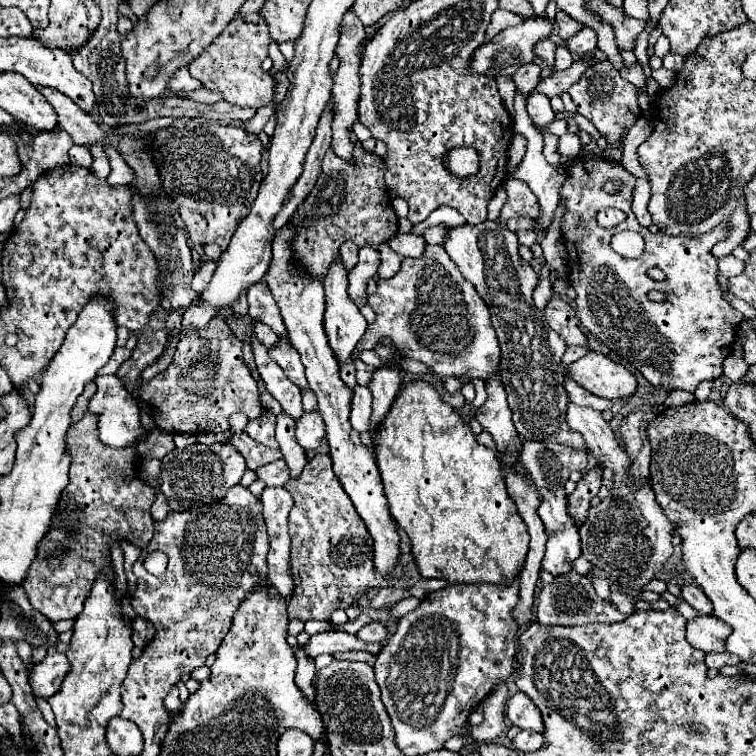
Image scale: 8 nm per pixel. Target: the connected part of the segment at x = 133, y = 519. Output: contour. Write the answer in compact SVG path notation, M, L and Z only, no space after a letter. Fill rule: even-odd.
M86 412L76 426L72 424L68 430L68 454L72 456L70 464L70 484L64 488L62 498L58 502L58 526L50 528L50 534L42 538L38 544L38 554L34 558L34 564L30 564L26 582L22 582L26 594L30 596L30 602L36 610L40 610L44 616L48 616L52 622L76 618L82 612L82 602L92 590L92 584L100 570L104 570L110 564L110 542L128 540L140 548L144 548L154 534L154 522L150 518L150 506L154 502L154 492L150 486L136 478L136 448L128 446L122 450L114 450L98 438L98 418L94 414Z

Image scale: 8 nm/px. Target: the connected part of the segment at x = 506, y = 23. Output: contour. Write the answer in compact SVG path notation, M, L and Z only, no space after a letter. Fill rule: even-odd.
M496 10L494 14L492 14L492 22L490 22L490 26L488 26L488 30L486 30L486 40L490 40L494 34L498 34L500 30L506 30L506 28L510 28L510 26L518 26L518 24L522 24L524 20L518 16L518 14L514 14L514 12L506 12L506 10Z

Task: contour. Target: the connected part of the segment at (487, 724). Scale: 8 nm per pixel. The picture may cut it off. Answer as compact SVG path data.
M500 682L482 700L484 720L480 726L474 726L470 730L474 740L494 740L504 732L504 728L506 728L506 720L504 720L506 700L508 700L508 682Z

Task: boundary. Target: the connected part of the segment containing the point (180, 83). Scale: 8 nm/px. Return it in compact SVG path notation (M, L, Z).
M180 68L180 70L170 78L170 84L168 84L168 90L170 90L170 92L176 92L176 90L190 92L190 90L196 90L196 88L200 88L200 82L188 74L188 68Z

